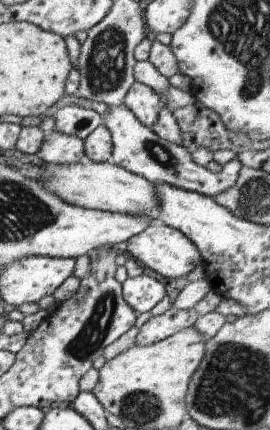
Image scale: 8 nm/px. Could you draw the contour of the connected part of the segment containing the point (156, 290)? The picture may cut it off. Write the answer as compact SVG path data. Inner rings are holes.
M148 275L128 278L122 284L125 302L138 314L149 312L163 297L166 297L165 287L159 281Z

